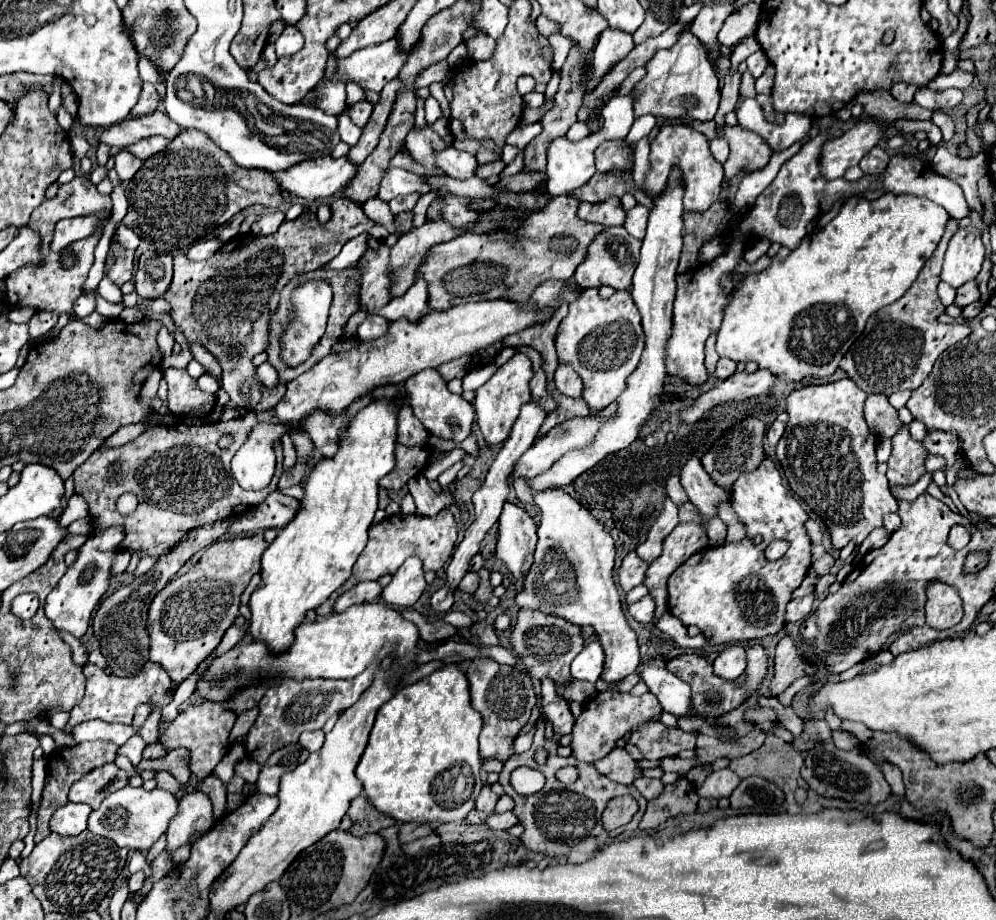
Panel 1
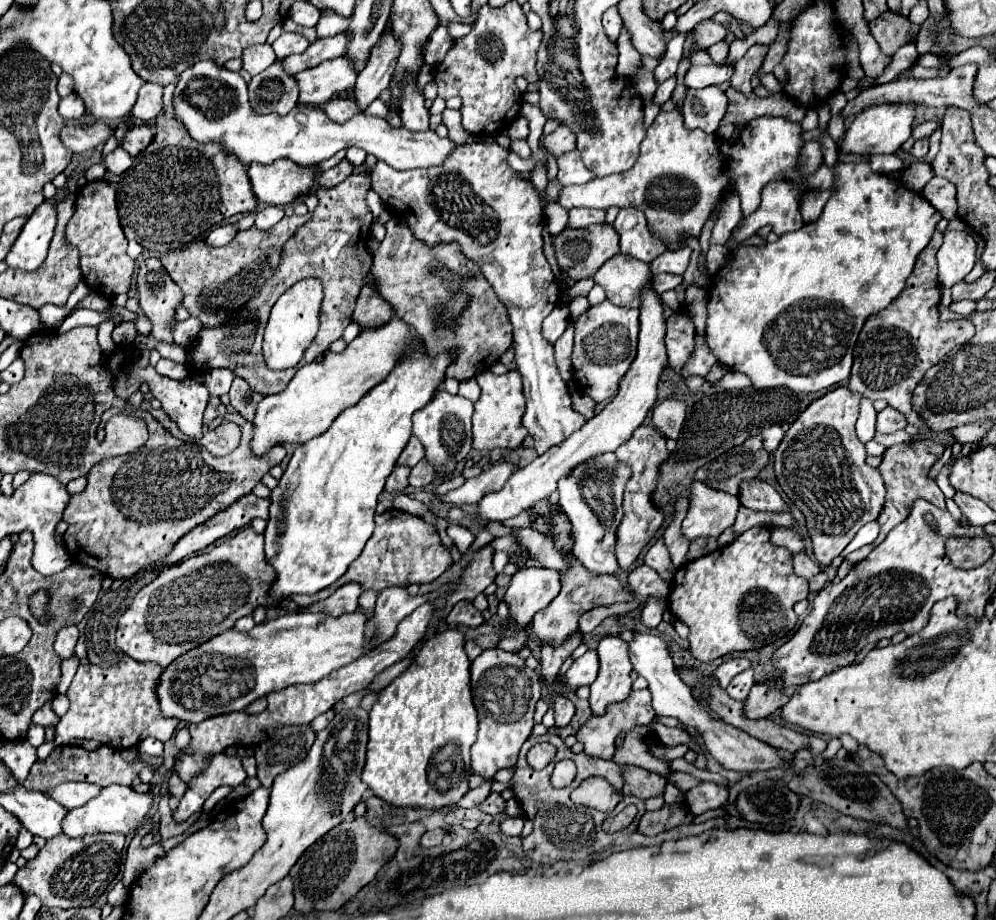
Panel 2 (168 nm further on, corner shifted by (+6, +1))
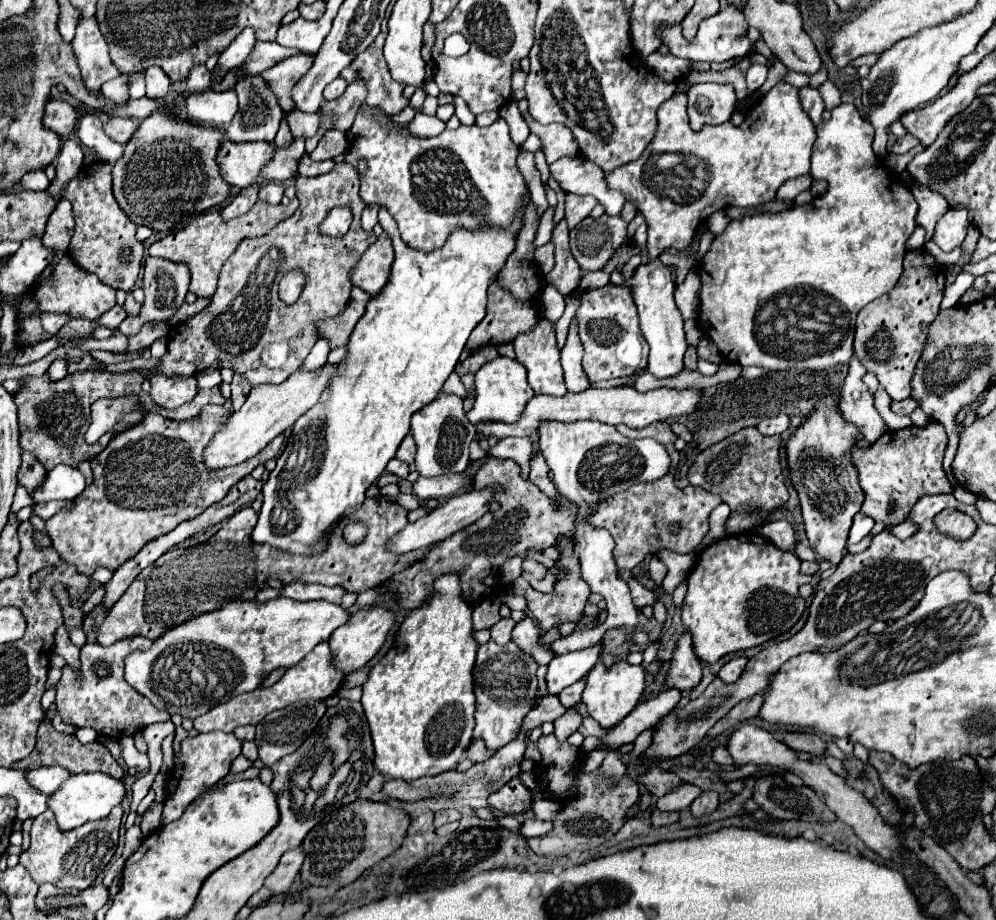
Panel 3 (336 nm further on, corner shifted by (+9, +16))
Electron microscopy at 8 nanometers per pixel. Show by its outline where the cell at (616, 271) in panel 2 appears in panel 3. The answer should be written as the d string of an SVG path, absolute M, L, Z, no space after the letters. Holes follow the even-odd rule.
M639 264L629 278L623 276L623 268L615 268L611 274L611 282L617 286L627 286L633 292L633 300L639 308L641 332L651 348L647 370L657 378L669 378L683 368L683 354L687 350L687 340L683 330L683 318L675 304L675 284L671 280L671 272L667 266L663 266L663 272L653 272L653 268L661 270L661 266Z

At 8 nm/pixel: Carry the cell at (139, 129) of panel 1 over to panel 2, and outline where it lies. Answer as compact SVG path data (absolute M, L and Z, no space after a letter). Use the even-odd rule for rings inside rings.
M106 123L64 125L60 129L60 139L72 153L82 153L88 149L94 149L100 143L104 143L110 135L114 135L114 129L110 129Z

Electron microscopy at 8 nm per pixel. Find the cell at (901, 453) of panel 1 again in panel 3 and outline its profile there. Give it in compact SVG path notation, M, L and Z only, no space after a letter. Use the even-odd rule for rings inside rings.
M929 422L925 428L911 426L905 430L889 430L867 450L855 446L853 462L859 470L861 488L865 492L861 512L871 516L875 522L899 524L911 512L917 498L925 494L949 494L953 486L941 466L945 446L947 434L937 422Z

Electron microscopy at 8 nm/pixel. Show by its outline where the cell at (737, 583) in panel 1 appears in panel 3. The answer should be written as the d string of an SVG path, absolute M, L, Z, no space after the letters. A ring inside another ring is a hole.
M725 536L697 554L695 566L687 574L687 596L681 606L681 620L693 638L695 654L705 662L717 662L721 656L747 650L787 632L803 614L805 600L799 596L799 586L809 584L811 576L801 574L801 560L793 552L777 548L773 542L753 536Z

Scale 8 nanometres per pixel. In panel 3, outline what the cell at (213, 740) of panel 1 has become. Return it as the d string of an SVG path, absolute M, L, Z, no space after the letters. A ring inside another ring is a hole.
M321 642L311 654L307 654L295 668L289 668L279 682L275 682L269 688L257 688L249 694L239 694L231 698L225 704L215 706L207 714L199 716L193 720L197 732L211 732L211 730L221 730L221 732L233 732L237 726L245 724L257 724L261 722L269 712L285 708L297 700L325 700L333 696L339 690L339 684L343 682L343 672L333 664L333 654L327 642Z

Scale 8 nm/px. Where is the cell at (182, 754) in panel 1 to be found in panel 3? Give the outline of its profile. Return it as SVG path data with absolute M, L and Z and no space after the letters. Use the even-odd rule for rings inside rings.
M45 718L39 726L39 732L37 732L37 744L33 748L33 752L15 762L13 768L21 768L21 770L33 770L33 768L41 768L41 766L53 766L53 764L59 764L63 768L67 768L71 774L81 774L81 772L105 772L113 778L121 778L121 766L119 762L109 754L109 750L99 744L99 742L91 742L91 744L81 744L75 736L69 736L69 734L61 734L57 732L53 726L51 726L51 720Z

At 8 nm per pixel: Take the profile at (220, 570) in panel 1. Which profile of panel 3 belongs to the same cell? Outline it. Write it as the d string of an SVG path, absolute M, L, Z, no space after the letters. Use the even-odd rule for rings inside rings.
M385 496L367 498L363 508L355 514L343 518L331 532L329 548L321 556L291 556L281 550L275 550L269 544L257 544L251 540L251 532L257 524L257 514L251 508L243 508L235 512L223 528L217 530L207 542L189 548L173 548L165 552L157 562L149 564L127 588L127 592L113 604L103 626L99 628L97 642L103 646L111 646L125 636L149 636L149 640L157 640L165 630L191 620L193 616L201 616L205 612L217 610L221 604L231 600L253 600L257 592L267 584L269 578L277 578L283 584L291 582L307 582L307 584L323 584L323 586L343 586L347 592L365 592L389 580L393 572L401 572L401 568L409 568L415 560L425 556L429 548L421 548L421 552L407 552L405 556L393 556L387 552L385 544L389 536L395 536L407 524L407 510L399 506L395 500L387 500ZM347 522L363 522L367 528L365 540L359 544L349 544L343 538L343 528Z

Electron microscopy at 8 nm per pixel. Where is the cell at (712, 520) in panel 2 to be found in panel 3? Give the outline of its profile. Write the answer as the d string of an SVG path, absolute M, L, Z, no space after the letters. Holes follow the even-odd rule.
M721 502L721 504L711 512L709 522L711 522L711 530L713 530L713 540L705 540L705 542L703 542L703 546L713 544L713 542L717 542L719 538L723 538L723 536L725 536L723 526L725 526L725 520L727 520L727 516L729 516L729 514L731 514L731 512L729 512L729 506L727 506L725 502Z

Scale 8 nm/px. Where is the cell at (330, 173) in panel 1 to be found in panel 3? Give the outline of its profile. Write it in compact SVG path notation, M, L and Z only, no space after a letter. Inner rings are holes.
M223 140L221 150L217 154L217 162L221 166L223 178L231 186L249 188L249 184L257 184L261 180L261 168L269 164L273 158L275 144L273 142L231 142Z

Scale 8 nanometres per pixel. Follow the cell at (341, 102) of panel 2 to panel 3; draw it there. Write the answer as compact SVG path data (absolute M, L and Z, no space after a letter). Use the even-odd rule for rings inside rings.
M339 76L339 78L335 78L331 84L327 84L327 86L325 86L323 96L325 96L325 100L327 100L327 102L337 100L337 98L345 92L345 88L347 88L347 80L341 80L341 76Z

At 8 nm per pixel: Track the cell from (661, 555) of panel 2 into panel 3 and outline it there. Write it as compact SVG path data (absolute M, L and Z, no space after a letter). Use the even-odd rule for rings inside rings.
M663 548L661 552L657 552L655 556L667 566L667 576L665 576L665 580L663 580L661 586L663 586L663 590L665 590L667 594L671 594L671 592L677 588L677 584L681 584L681 580L685 580L689 568L691 568L693 562L695 562L695 556L677 554L677 552L667 550L667 548Z

